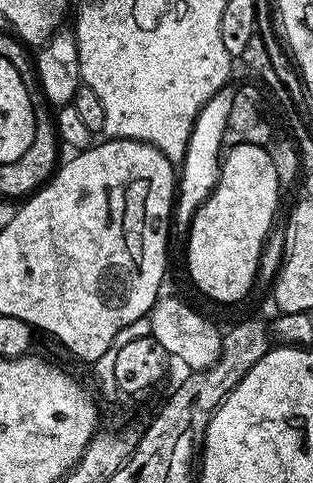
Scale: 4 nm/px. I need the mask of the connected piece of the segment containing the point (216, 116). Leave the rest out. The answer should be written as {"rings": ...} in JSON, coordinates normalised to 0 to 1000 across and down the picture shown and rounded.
{"rings":[[[722,176],[703,182],[649,217],[620,255],[620,267],[597,298],[594,321],[578,337],[565,418],[550,439],[550,472],[607,476],[626,435],[668,410],[700,369],[700,344],[712,313],[719,255],[728,253],[735,224],[744,222],[744,197],[754,182]]]}

